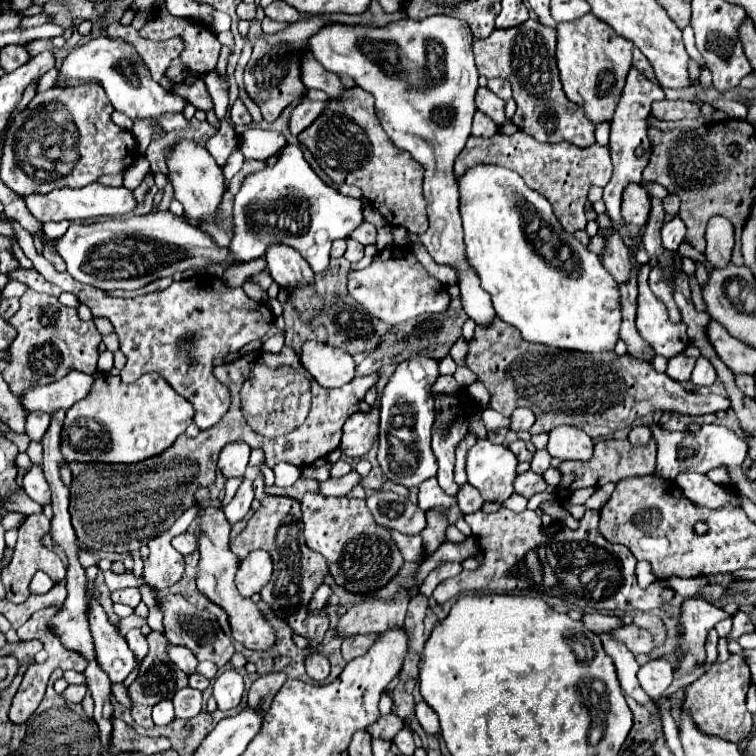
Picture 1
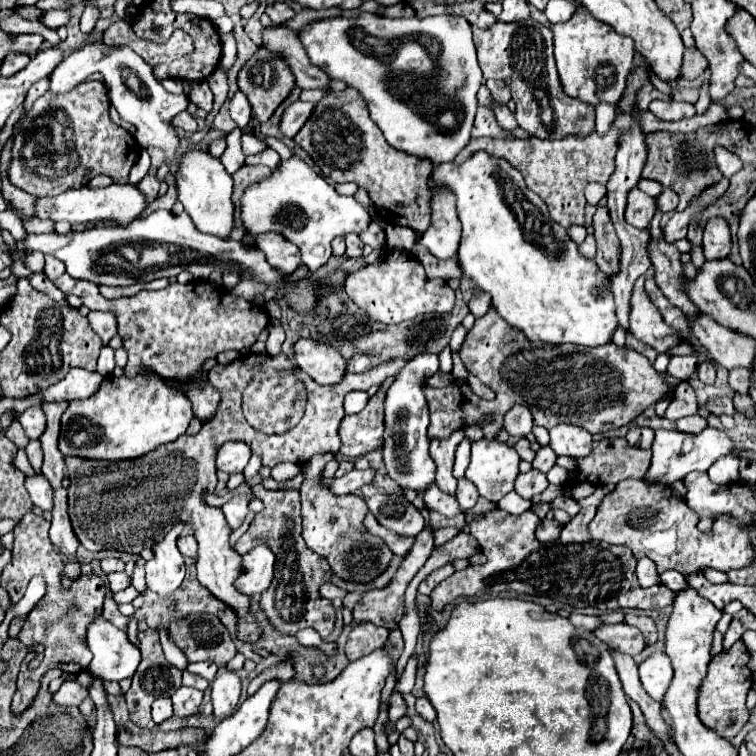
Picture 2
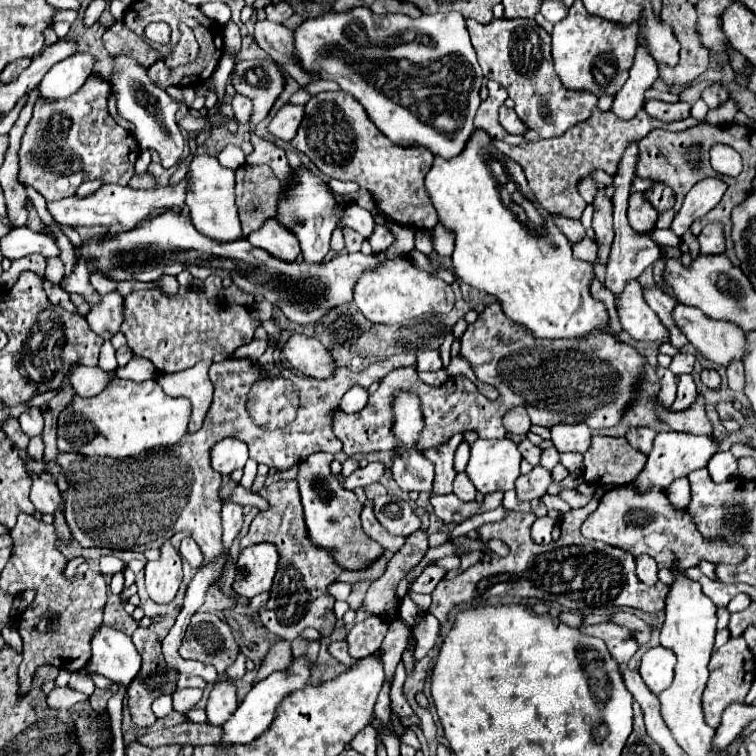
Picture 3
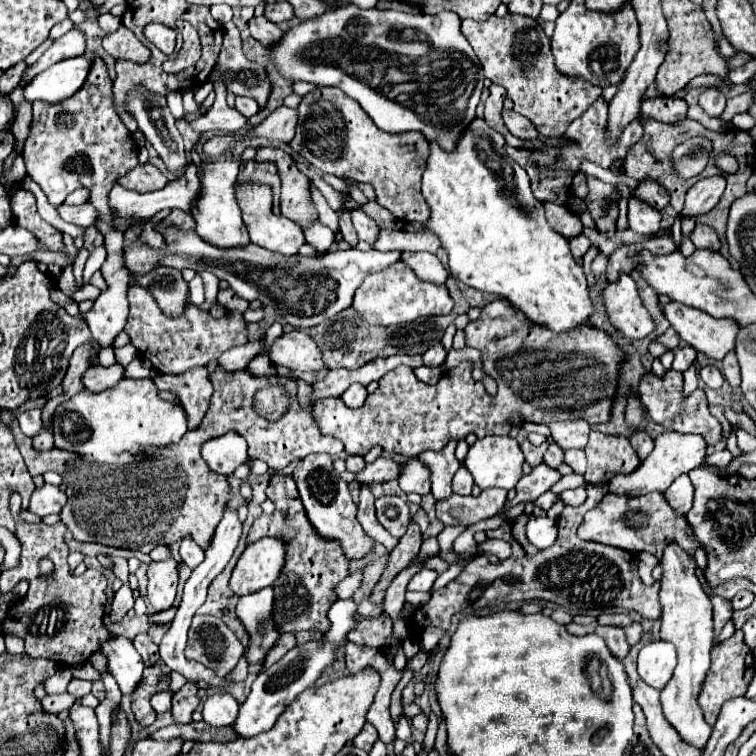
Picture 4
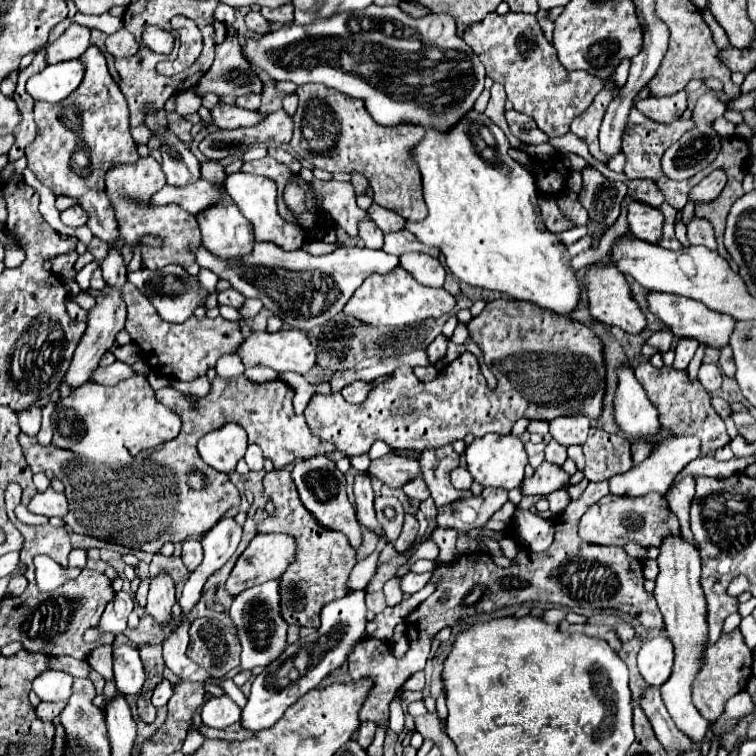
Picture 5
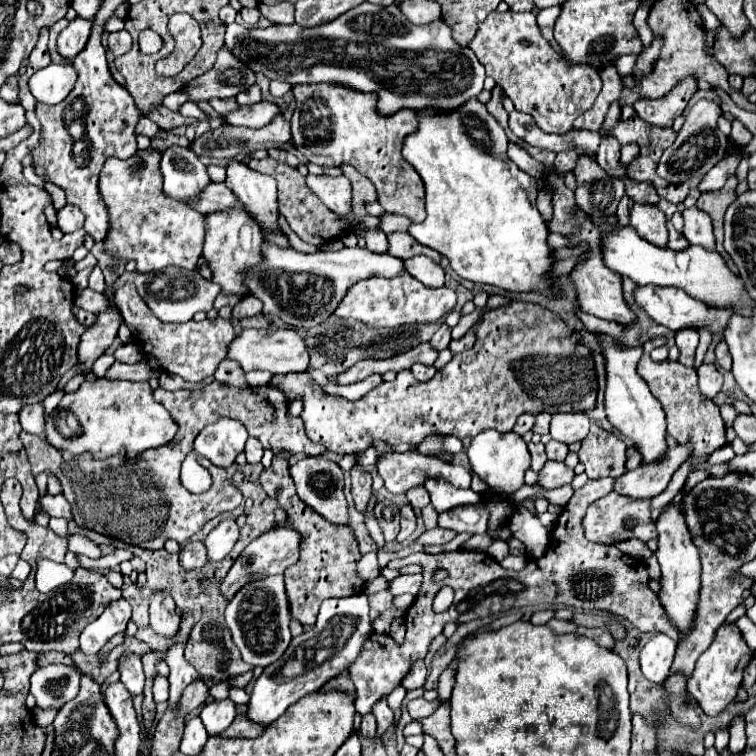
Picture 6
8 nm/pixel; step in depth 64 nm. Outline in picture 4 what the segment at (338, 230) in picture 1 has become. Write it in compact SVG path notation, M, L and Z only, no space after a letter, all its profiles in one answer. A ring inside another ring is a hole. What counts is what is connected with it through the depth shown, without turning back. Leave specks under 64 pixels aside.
M360 208L356 212L352 212L352 222L354 222L356 230L358 230L360 240L368 242L370 246L374 244L374 240L378 240L378 232L380 232L378 224L372 218L368 218ZM320 222L312 224L310 228L306 228L304 230L304 236L306 236L306 242L312 244L318 250L318 256L324 254L333 243L331 241L333 240L333 231L328 226L320 224Z

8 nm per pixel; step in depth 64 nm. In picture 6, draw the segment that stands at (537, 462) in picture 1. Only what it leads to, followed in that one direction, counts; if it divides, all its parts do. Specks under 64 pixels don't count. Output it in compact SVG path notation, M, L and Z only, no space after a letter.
M550 440L550 442L546 444L546 452L548 452L548 458L550 458L550 460L564 460L566 454L568 454L568 446L562 444L562 442Z

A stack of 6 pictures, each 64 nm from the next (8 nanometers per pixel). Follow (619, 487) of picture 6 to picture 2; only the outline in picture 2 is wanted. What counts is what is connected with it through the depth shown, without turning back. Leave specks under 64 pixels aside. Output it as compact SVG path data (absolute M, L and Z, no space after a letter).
M706 428L702 434L684 434L678 430L656 430L656 438L652 444L652 464L644 480L662 482L668 486L676 480L682 480L688 472L694 472L694 470L706 472L716 458L726 454L736 454L736 452L730 438L722 430Z

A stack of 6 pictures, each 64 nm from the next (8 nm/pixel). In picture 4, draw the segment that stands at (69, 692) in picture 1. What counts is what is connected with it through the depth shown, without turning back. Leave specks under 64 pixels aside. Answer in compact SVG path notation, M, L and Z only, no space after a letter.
M64 694L64 696L46 696L42 700L42 708L46 714L60 714L64 710L68 710L74 704L74 696Z

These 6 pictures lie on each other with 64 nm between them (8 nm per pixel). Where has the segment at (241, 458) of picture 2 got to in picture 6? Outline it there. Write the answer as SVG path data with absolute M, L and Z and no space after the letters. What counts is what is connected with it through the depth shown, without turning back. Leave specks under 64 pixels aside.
M232 418L216 420L214 424L208 424L194 442L194 450L200 456L206 456L212 464L228 468L236 456L244 450L248 432L242 422Z

